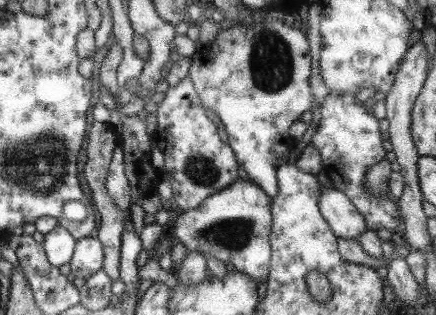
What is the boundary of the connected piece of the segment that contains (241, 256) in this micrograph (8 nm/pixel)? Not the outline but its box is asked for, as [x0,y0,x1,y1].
[173,178,274,282]

